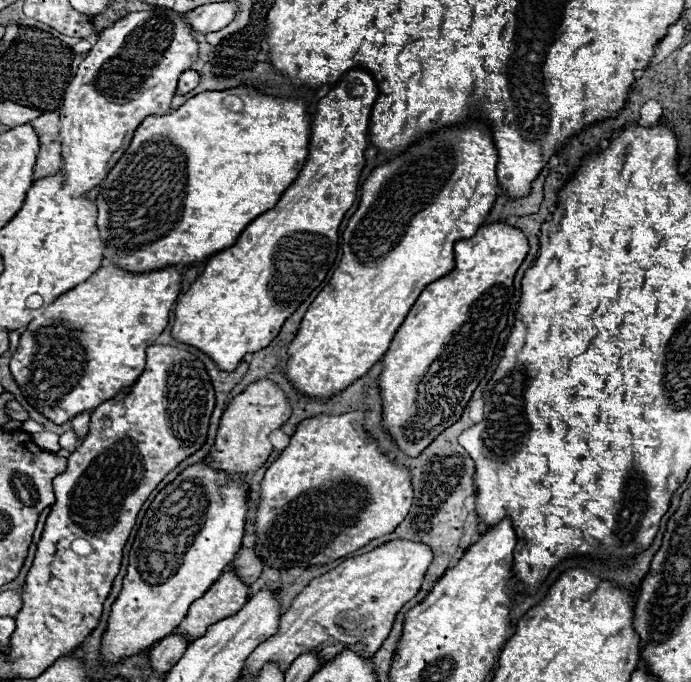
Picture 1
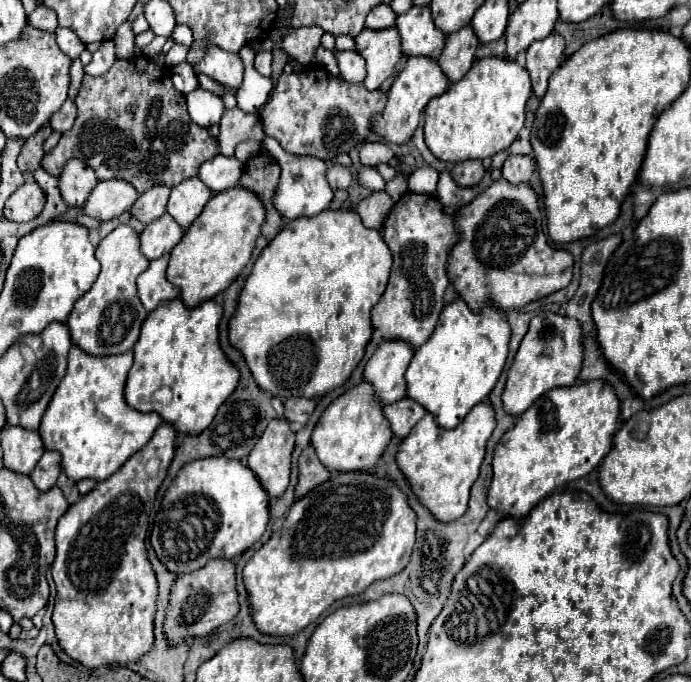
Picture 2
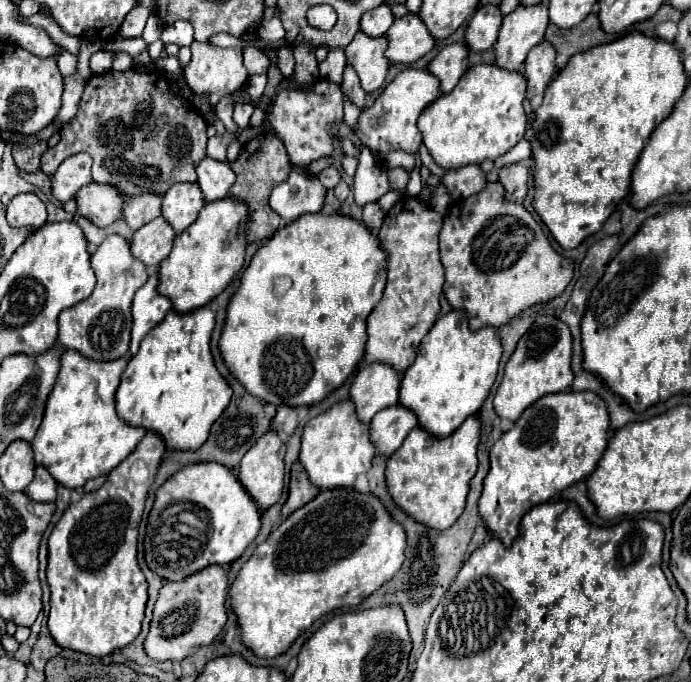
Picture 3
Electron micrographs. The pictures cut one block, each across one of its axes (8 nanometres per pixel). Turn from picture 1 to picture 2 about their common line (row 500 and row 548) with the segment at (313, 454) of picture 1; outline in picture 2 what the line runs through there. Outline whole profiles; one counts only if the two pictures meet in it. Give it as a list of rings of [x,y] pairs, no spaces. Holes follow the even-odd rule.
[[[370,472],[332,474],[328,482],[292,504],[282,528],[244,566],[242,580],[256,628],[268,636],[298,634],[336,600],[362,594],[372,582],[398,574],[410,560],[414,536],[416,514],[394,482]]]

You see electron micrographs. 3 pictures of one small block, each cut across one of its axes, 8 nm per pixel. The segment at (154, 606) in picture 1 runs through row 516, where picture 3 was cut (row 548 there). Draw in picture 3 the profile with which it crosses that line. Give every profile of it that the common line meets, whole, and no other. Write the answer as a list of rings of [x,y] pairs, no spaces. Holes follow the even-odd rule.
[[[216,462],[192,464],[156,490],[144,534],[144,558],[156,576],[178,582],[210,564],[232,564],[254,542],[258,530],[260,512],[232,470]]]

